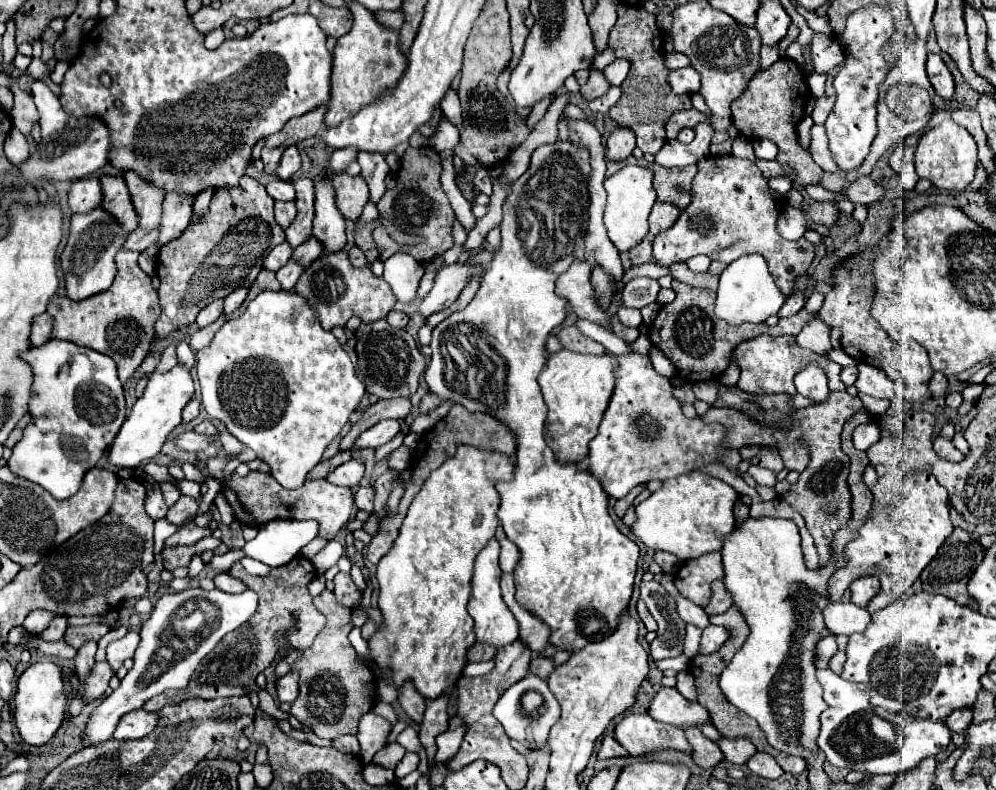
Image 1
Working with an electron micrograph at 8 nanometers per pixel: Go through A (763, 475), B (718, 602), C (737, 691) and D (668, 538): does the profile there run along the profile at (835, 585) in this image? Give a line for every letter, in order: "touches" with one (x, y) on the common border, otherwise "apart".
A: apart
B: apart
C: touches (826, 586)
D: apart

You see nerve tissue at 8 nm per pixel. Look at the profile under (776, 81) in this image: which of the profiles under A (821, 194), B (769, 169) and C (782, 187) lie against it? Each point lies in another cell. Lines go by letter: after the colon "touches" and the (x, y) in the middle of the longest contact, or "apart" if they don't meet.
A: touches (811, 184)
B: touches (781, 165)
C: touches (791, 181)

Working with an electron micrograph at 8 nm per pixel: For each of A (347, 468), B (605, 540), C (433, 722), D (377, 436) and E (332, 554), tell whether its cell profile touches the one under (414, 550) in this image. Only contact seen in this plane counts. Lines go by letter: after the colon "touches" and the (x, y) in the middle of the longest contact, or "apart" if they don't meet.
A: apart
B: touches (498, 491)
C: touches (437, 696)
D: apart
E: apart

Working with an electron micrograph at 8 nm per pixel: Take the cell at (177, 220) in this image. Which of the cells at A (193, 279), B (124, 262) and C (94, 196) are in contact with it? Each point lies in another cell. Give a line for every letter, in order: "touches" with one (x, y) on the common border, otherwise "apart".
A: touches (176, 237)
B: apart
C: apart

